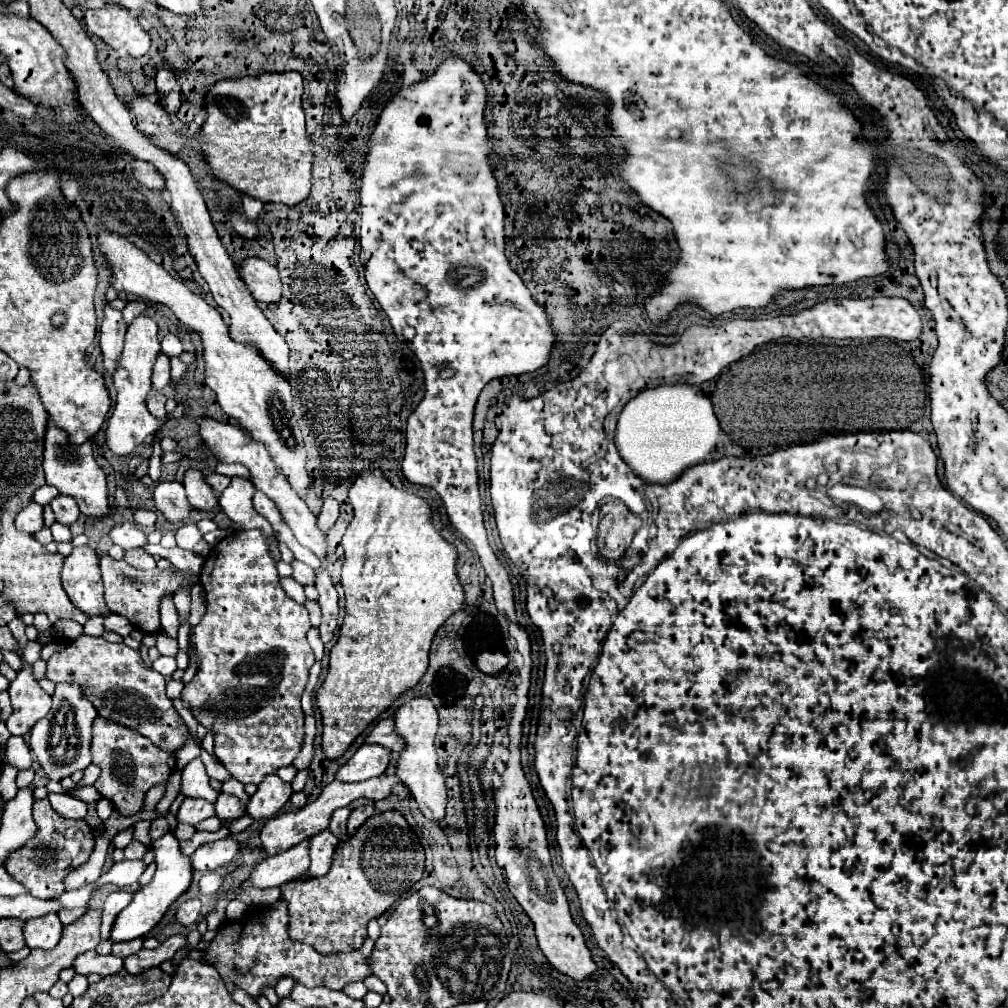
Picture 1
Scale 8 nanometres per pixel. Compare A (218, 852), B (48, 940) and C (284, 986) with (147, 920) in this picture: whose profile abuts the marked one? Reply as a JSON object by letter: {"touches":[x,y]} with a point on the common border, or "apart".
{"A":{"touches":[190,863]},"B":"apart","C":"apart"}

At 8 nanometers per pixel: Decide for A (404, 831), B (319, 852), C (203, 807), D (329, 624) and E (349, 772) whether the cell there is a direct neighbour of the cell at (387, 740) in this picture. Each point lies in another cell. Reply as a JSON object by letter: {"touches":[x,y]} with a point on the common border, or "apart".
{"A":"apart","B":"apart","C":"apart","D":"apart","E":{"touches":[379,745]}}

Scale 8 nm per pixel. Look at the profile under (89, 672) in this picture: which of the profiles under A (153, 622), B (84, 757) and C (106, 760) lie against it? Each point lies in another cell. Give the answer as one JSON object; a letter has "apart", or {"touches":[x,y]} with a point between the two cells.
{"A":"apart","B":{"touches":[82,692]},"C":{"touches":[137,733]}}

